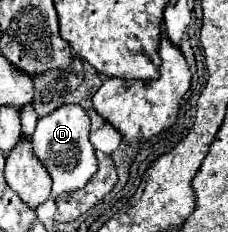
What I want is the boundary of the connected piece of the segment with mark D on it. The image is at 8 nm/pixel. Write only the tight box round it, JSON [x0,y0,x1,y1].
[31,105,97,197]

